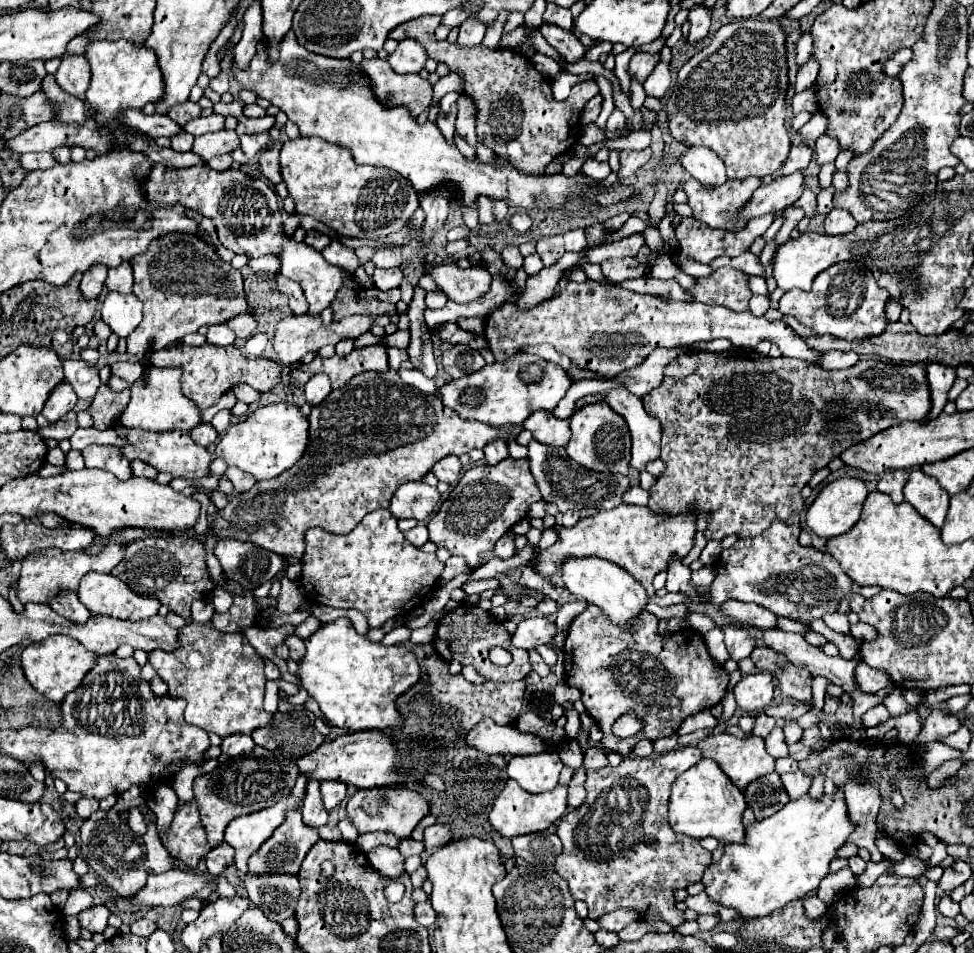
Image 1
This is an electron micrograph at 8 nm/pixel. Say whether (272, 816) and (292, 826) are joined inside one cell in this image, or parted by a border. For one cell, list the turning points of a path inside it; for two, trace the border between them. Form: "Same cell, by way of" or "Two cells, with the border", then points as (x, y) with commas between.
Two cells, with the border (248, 872), (249, 857), (255, 851), (262, 848), (263, 843), (273, 835), (279, 828), (279, 825), (283, 824), (285, 813), (288, 810), (300, 808)

